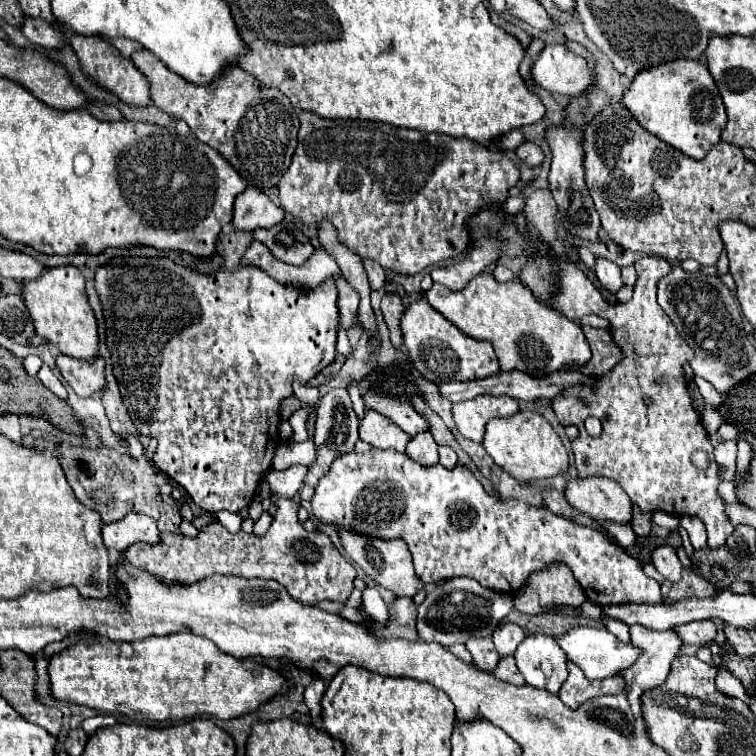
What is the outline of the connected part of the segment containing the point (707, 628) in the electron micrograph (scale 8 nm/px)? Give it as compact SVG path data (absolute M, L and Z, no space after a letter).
M711 620L687 622L683 626L675 626L675 630L679 630L679 636L683 638L683 642L689 642L695 646L705 646L705 644L713 642L717 636L717 628Z

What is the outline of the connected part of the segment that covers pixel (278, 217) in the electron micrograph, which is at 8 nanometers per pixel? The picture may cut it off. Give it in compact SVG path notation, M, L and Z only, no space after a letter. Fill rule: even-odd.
M247 186L247 190L235 200L231 224L239 230L253 232L257 228L271 228L283 222L283 218L285 212L277 204L273 204L267 194L263 194L255 186Z

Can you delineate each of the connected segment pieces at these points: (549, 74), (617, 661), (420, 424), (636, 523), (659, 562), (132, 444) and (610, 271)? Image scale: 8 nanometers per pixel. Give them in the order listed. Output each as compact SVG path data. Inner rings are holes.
M547 44L543 48L543 52L539 54L537 62L531 68L533 80L539 88L551 92L551 94L563 94L563 96L579 96L587 90L595 88L595 72L589 70L589 64L585 58L573 54L571 50L567 50L567 46L563 44Z
M589 626L571 628L569 632L561 634L557 638L557 642L563 648L563 652L567 654L569 662L577 664L589 680L597 680L597 678L601 680L601 678L619 674L621 670L629 668L637 660L637 656L641 654L641 650L635 648L633 644L621 644L611 632L599 630L599 628L589 628Z
M367 392L363 394L363 400L369 408L383 412L385 416L389 416L399 428L407 430L411 436L419 434L419 432L427 432L429 430L429 422L415 412L413 406L409 406L403 400L397 398L387 398L385 394L377 394L377 392Z
M633 506L633 520L631 528L637 536L647 536L651 532L651 514L643 514L637 506Z
M657 546L651 552L651 562L657 568L657 572L661 572L667 580L671 580L671 582L679 582L681 580L683 566L681 566L681 562L677 558L675 548L671 548L671 546Z
M123 434L123 444L127 446L127 450L129 450L129 456L131 456L133 460L137 460L137 458L143 454L143 446L141 446L141 442L137 440L137 436Z
M597 258L595 264L595 274L601 282L601 286L605 290L609 290L611 294L617 294L623 288L623 280L621 280L621 270L617 264L605 260L605 258Z

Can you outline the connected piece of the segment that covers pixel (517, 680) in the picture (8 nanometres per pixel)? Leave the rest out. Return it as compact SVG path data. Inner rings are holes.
M509 656L509 658L501 658L497 670L493 672L493 676L497 676L499 680L507 680L507 682L511 682L511 684L517 684L517 686L525 684L523 676L519 674L519 668L515 666L515 658L513 658L513 656Z

